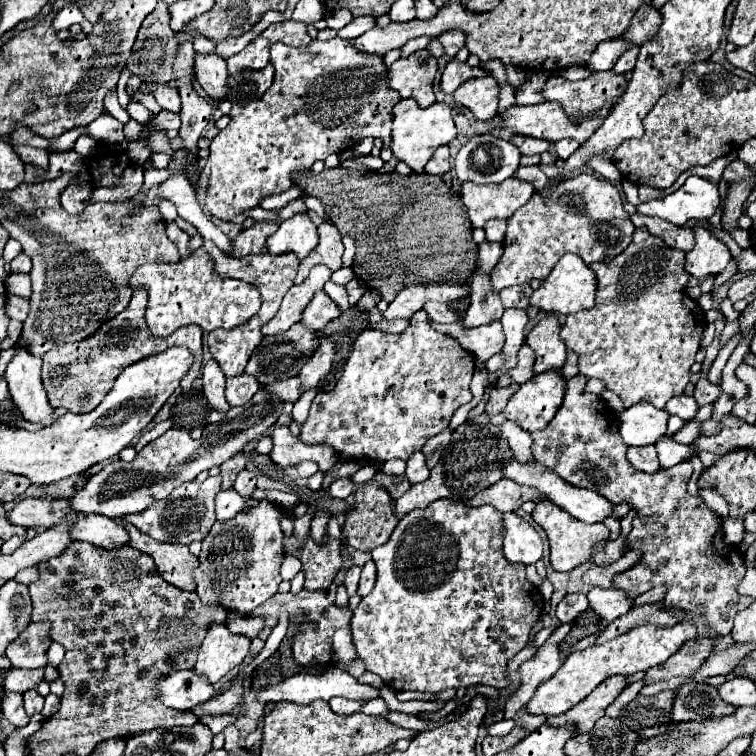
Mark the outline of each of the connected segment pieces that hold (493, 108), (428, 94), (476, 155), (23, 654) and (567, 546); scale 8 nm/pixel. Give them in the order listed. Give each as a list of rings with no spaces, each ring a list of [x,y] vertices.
[[[493,76],[469,80],[453,92],[453,98],[457,104],[469,108],[475,118],[485,122],[485,120],[495,118],[495,114],[497,114],[499,84]]]
[[[419,50],[407,58],[399,58],[389,70],[389,86],[401,94],[401,98],[415,98],[421,108],[435,102],[433,80],[437,74],[437,60]]]
[[[493,134],[471,138],[455,158],[455,172],[459,182],[471,180],[475,184],[503,182],[519,168],[519,150],[509,140]]]
[[[31,622],[25,632],[17,638],[17,642],[9,644],[7,658],[13,668],[43,668],[49,664],[47,650],[51,646],[49,622]]]
[[[537,502],[533,510],[533,520],[547,532],[549,546],[551,546],[551,566],[557,572],[571,572],[575,566],[589,562],[593,556],[593,548],[609,540],[609,530],[605,524],[585,524],[569,516],[553,502]]]

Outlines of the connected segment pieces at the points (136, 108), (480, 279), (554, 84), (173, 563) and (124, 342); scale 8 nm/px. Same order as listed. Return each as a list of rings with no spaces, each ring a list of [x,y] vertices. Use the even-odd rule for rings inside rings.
[[[131,102],[131,104],[129,104],[129,108],[127,108],[127,112],[129,112],[129,116],[131,116],[133,120],[137,120],[137,122],[139,122],[139,124],[143,124],[143,126],[151,120],[151,110],[147,110],[143,104]]]
[[[473,274],[471,278],[471,306],[463,318],[463,328],[477,328],[501,318],[501,298],[493,292],[489,276]]]
[[[595,72],[593,76],[571,82],[563,76],[551,76],[543,86],[541,94],[545,100],[555,100],[563,104],[565,112],[583,118],[591,112],[603,108],[605,104],[615,104],[625,92],[625,76],[609,72]]]
[[[123,522],[123,524],[125,524],[125,528],[129,528],[129,534],[133,536],[133,548],[141,550],[143,554],[147,554],[155,560],[155,568],[157,568],[159,576],[163,576],[163,580],[167,580],[169,584],[173,584],[181,590],[195,592],[197,584],[193,578],[193,570],[199,566],[199,558],[193,556],[187,546],[157,542],[151,536],[133,528],[131,524],[127,524],[127,522]]]
[[[137,290],[133,294],[131,304],[115,318],[109,320],[99,328],[97,334],[93,334],[89,340],[77,342],[77,344],[63,344],[59,348],[53,348],[43,356],[43,368],[41,368],[41,380],[47,392],[49,402],[53,408],[67,408],[73,414],[87,414],[97,404],[101,404],[103,396],[111,390],[117,376],[137,360],[155,356],[165,352],[169,346],[181,346],[185,344],[195,356],[197,364],[191,372],[199,372],[201,368],[201,328],[185,326],[179,328],[169,340],[155,340],[155,336],[149,336],[149,328],[145,328],[145,304],[147,296],[145,292]]]

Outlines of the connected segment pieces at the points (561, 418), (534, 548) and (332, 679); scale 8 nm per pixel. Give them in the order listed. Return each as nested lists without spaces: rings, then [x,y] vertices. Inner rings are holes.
[[[583,374],[571,378],[561,410],[545,430],[531,434],[535,460],[567,484],[581,484],[613,504],[631,502],[639,512],[629,534],[629,548],[641,550],[643,556],[635,568],[615,576],[615,588],[639,596],[663,584],[669,588],[663,600],[667,608],[681,608],[693,616],[703,616],[711,632],[717,632],[717,636],[729,634],[737,612],[755,600],[737,592],[747,566],[737,546],[729,548],[723,542],[721,518],[699,496],[687,492],[687,482],[693,474],[691,462],[681,462],[654,474],[637,472],[625,456],[627,444],[619,434],[619,416],[605,400],[587,394],[585,384],[587,376]],[[643,522],[645,526],[639,526]]]
[[[505,514],[503,554],[511,564],[535,564],[543,554],[543,540],[539,532],[519,514]]]
[[[329,668],[327,672],[323,674],[297,674],[297,676],[291,676],[275,686],[269,686],[265,690],[259,692],[259,700],[261,702],[295,702],[295,704],[311,704],[313,700],[325,700],[329,702],[333,696],[343,696],[343,698],[351,698],[351,700],[373,700],[379,696],[379,690],[377,688],[371,688],[371,686],[363,686],[359,684],[351,674],[339,670],[339,668]]]

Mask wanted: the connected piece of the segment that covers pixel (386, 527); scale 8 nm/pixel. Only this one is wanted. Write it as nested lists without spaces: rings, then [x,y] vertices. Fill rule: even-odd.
[[[367,482],[355,490],[355,504],[345,518],[345,524],[341,530],[341,542],[343,544],[347,542],[355,550],[371,552],[373,548],[377,548],[389,540],[397,522],[399,520],[397,520],[397,514],[393,510],[393,500],[389,498],[389,494],[381,488],[375,488],[373,482]]]

